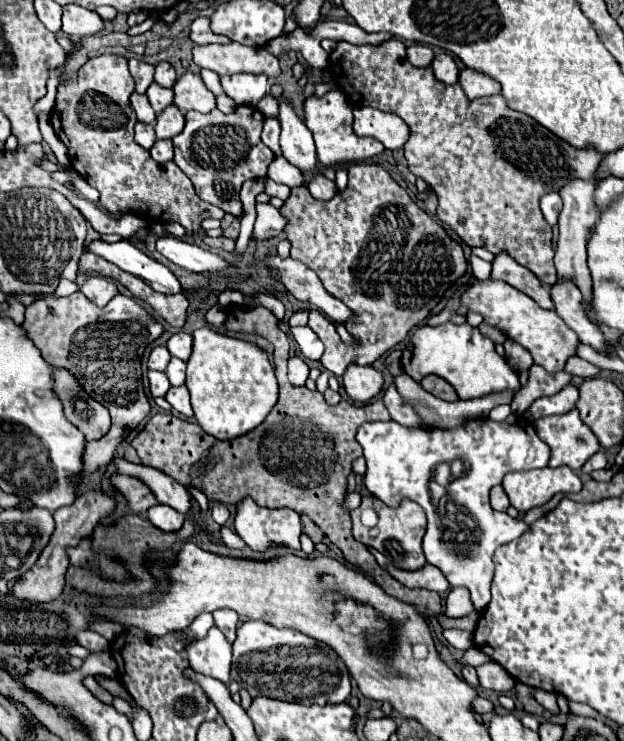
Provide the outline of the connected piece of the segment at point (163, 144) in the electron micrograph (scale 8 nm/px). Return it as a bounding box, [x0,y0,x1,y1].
[151,139,173,163]

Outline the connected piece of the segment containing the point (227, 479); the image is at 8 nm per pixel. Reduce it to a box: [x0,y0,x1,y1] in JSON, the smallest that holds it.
[133,307,479,629]

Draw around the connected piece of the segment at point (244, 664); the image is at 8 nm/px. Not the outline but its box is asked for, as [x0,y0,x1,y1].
[231,621,351,705]

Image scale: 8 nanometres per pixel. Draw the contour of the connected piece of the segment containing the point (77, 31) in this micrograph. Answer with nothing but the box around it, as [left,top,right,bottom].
[63,5,103,37]

